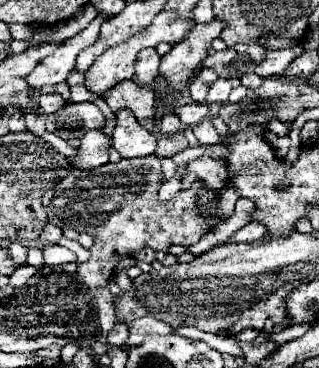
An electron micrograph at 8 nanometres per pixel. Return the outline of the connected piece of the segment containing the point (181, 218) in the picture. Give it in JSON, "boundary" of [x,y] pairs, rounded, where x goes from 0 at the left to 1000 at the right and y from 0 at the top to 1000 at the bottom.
{"boundary":[[[486,421],[379,432],[373,443],[335,443],[292,465],[223,465],[191,497],[172,497],[135,530],[135,563],[154,584],[154,606],[191,622],[235,622],[292,644],[285,704],[241,726],[254,769],[223,780],[273,780],[304,823],[310,870],[361,872],[361,807],[342,791],[342,753],[354,726],[386,693],[423,693],[442,671],[517,682],[530,666],[611,666],[643,639],[643,595],[624,584],[630,552],[618,546],[630,489],[614,489],[589,516],[567,516],[530,546],[498,546],[492,524],[517,492],[505,465],[505,432]]]}

